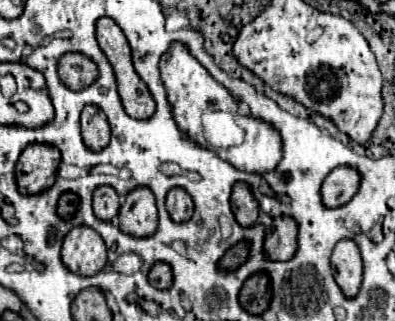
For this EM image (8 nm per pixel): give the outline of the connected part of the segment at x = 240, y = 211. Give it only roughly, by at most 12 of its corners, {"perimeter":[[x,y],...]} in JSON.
{"perimeter":[[245,182],[231,192],[231,208],[241,226],[257,222],[259,204]]}

